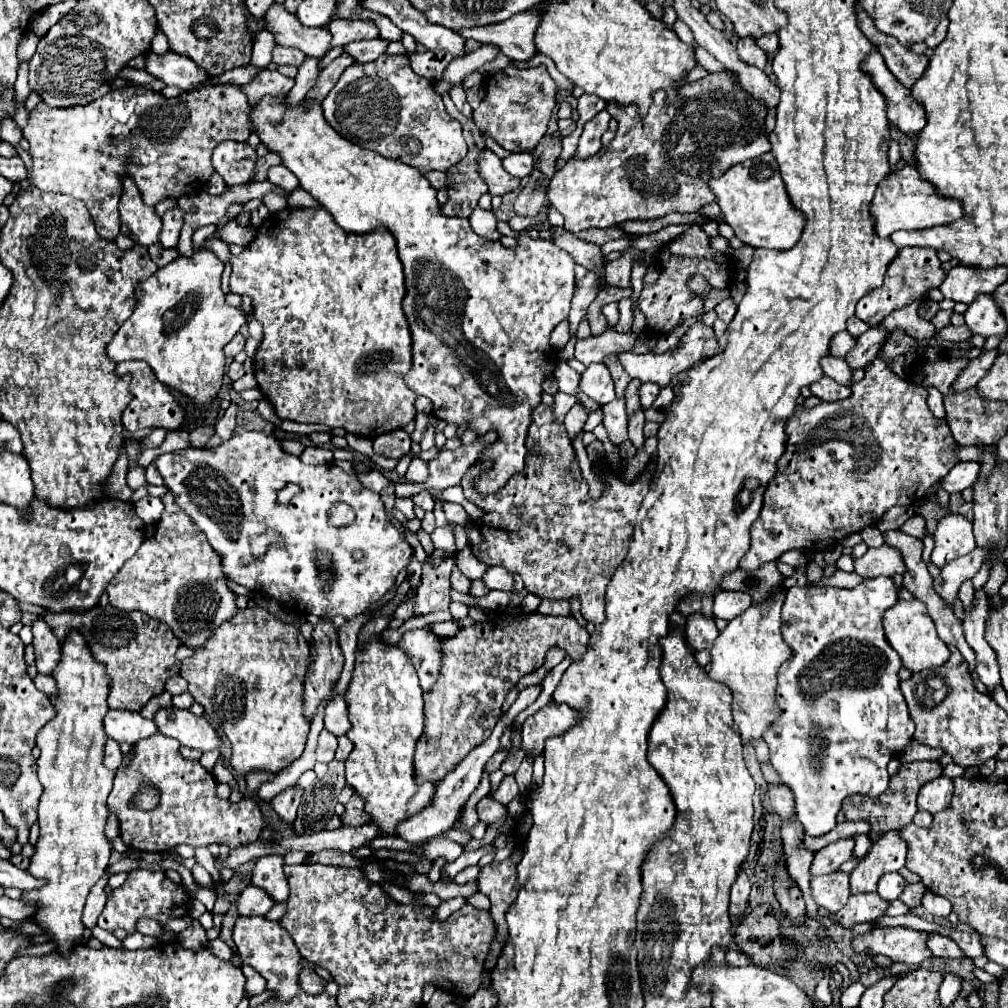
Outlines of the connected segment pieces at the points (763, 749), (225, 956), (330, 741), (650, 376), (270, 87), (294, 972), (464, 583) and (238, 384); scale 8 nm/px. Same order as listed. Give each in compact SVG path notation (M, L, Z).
M763 739L753 741L752 745L756 753L756 757L760 763L769 762L770 753L766 742Z
M220 938L209 941L207 947L210 952L212 952L212 954L217 956L218 958L227 961L231 960L233 951L225 942L220 940Z
M322 730L320 736L318 736L318 750L316 750L316 756L318 756L318 762L324 762L328 764L330 760L334 760L334 752L336 752L336 736L330 734L328 730Z
M698 320L698 322L694 322L694 324L684 332L684 336L680 338L680 342L678 342L676 348L672 348L672 350L668 350L668 352L664 352L664 354L658 354L658 356L654 356L652 352L648 352L648 354L622 352L622 354L620 354L620 362L622 362L624 370L626 370L632 378L640 378L640 382L654 382L654 384L658 384L658 386L662 388L662 386L668 386L670 380L672 380L676 374L686 372L686 370L692 368L696 362L710 358L710 356L712 356L714 352L718 352L718 350L720 350L720 346L718 346L718 338L716 338L712 326L706 326L702 320Z
M262 70L250 84L242 86L242 90L248 96L250 106L254 106L266 94L270 94L270 96L286 96L292 90L292 86L294 86L294 78L282 76L280 72Z
M240 916L234 926L234 942L242 962L250 964L258 974L266 978L268 990L276 990L276 998L280 1002L290 1002L300 992L298 974L302 970L300 966L302 956L294 940L288 936L288 932L282 928L280 922L272 922L262 916L248 916L248 918Z
M454 566L454 570L452 570L452 574L450 574L450 582L452 582L452 588L454 590L458 590L458 592L468 592L470 590L470 580Z
M247 373L241 379L233 382L232 388L236 392L241 392L245 389L255 388L257 386L256 377L254 373Z

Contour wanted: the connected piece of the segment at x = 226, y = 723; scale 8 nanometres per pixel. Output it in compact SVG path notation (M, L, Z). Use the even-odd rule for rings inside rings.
M258 606L238 610L232 620L214 630L214 636L210 636L204 646L194 652L194 656L182 660L180 676L188 682L188 692L204 706L210 720L214 720L214 724L230 740L230 768L236 774L246 776L254 770L278 774L302 756L310 730L310 720L306 718L302 706L302 686L308 662L310 650L302 632L294 624L282 622L266 608Z

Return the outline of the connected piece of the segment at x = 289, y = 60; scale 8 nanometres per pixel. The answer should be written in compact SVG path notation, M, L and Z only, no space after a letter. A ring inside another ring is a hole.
M276 46L272 52L272 62L276 64L292 64L292 66L300 66L304 62L306 54L302 54L298 48L284 48L284 46Z

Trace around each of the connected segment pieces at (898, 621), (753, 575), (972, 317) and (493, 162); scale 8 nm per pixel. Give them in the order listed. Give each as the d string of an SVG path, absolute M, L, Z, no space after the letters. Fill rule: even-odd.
M918 600L896 602L884 614L884 632L886 632L886 640L890 642L890 646L898 652L902 666L912 672L922 672L926 668L942 666L950 656L946 644L936 634L936 626L934 626L932 618L928 616L924 602L918 602Z
M768 562L766 566L760 566L754 572L746 572L742 568L734 570L734 574L726 574L722 578L722 590L736 590L746 592L752 596L754 602L762 602L764 598L774 592L774 588L784 580L784 576L778 572L776 562Z
M978 294L976 300L964 312L966 326L980 336L1006 334L1006 318L992 300L992 294Z
M484 150L478 158L478 172L480 176L486 180L488 184L488 192L492 196L504 196L512 190L516 190L520 186L520 178L514 178L510 176L504 168L502 168L502 162L500 158L490 152L490 150Z

